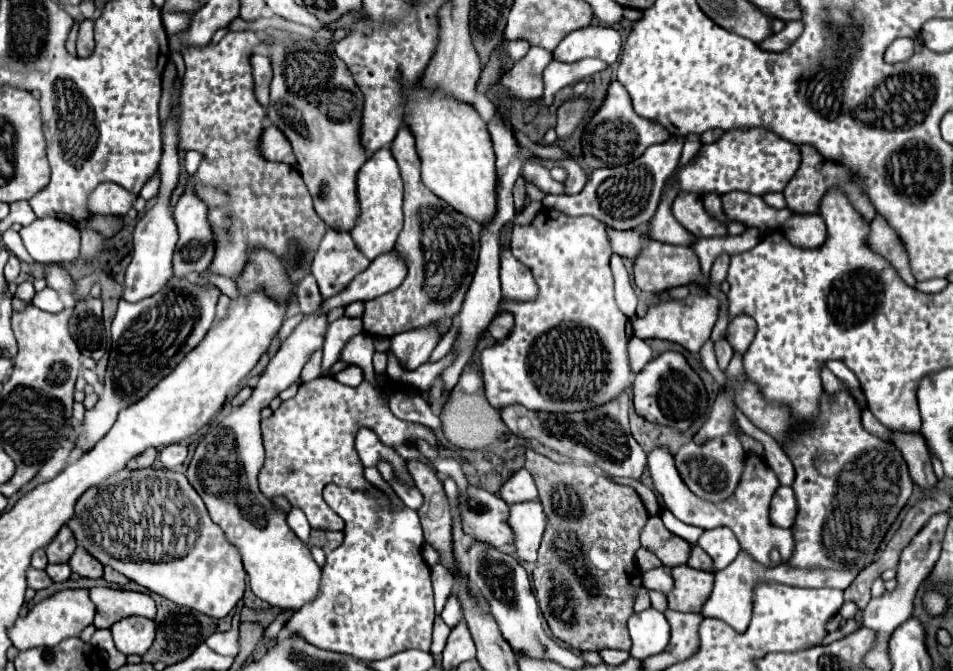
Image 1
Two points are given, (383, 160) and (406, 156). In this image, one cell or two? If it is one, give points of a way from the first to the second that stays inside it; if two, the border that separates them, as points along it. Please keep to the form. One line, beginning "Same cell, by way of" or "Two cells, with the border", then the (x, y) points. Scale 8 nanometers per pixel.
Two cells, with the border (390, 147), (404, 182), (402, 207), (404, 224), (397, 239)

